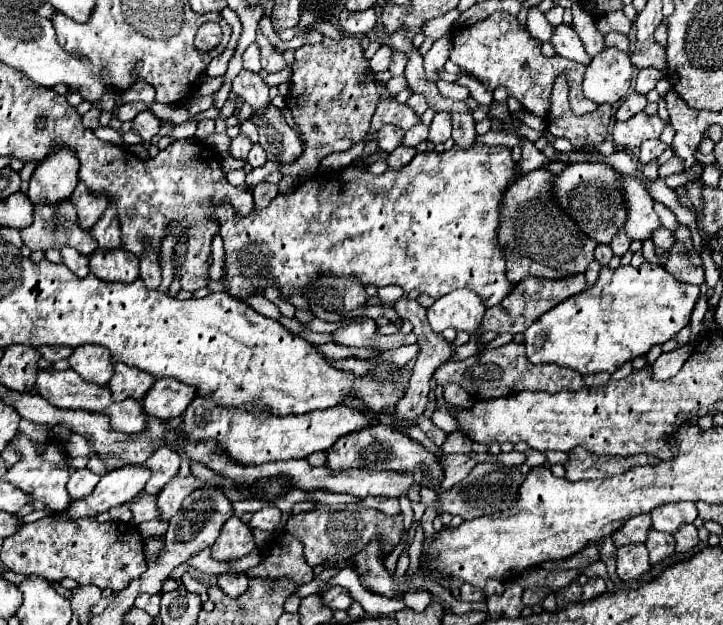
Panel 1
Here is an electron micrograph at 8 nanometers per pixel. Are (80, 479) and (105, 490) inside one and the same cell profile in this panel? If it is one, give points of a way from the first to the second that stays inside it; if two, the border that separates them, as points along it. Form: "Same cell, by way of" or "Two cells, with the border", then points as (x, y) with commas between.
Two cells, with the border (75, 500), (91, 494), (99, 483), (100, 477)

